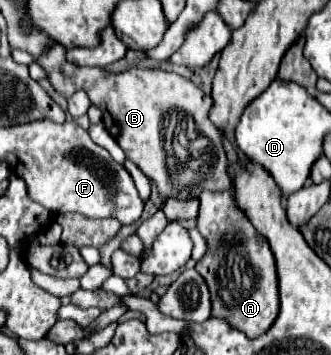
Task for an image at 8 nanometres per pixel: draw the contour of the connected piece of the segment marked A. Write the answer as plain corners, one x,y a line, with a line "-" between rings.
232,191
200,193
198,231
208,239
208,251
196,263
196,271
210,287
212,315
224,317
248,337
262,335
274,323
280,307
276,265
268,241
258,235
246,215
236,209

